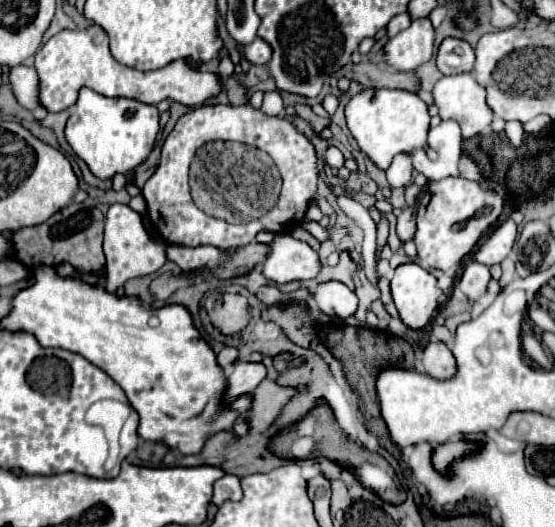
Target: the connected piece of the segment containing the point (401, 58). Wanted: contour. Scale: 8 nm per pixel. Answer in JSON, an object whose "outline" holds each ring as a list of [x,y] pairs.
{"outline":[[[415,19],[409,29],[383,45],[379,59],[395,71],[415,71],[433,57],[433,35],[435,31],[429,19]]]}

